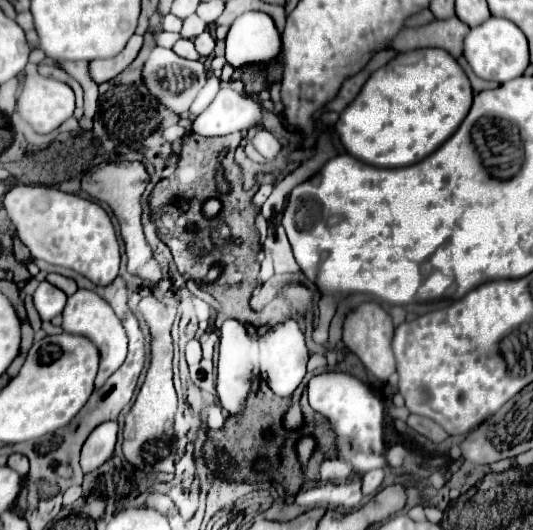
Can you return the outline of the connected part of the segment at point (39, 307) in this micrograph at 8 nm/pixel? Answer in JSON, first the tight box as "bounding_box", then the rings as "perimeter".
{"bounding_box":[34,281,66,321],"perimeter":[[[42,281],[38,285],[34,293],[34,307],[40,313],[42,321],[50,321],[56,315],[60,315],[64,305],[66,305],[66,295],[58,287],[50,285],[48,281]]]}

